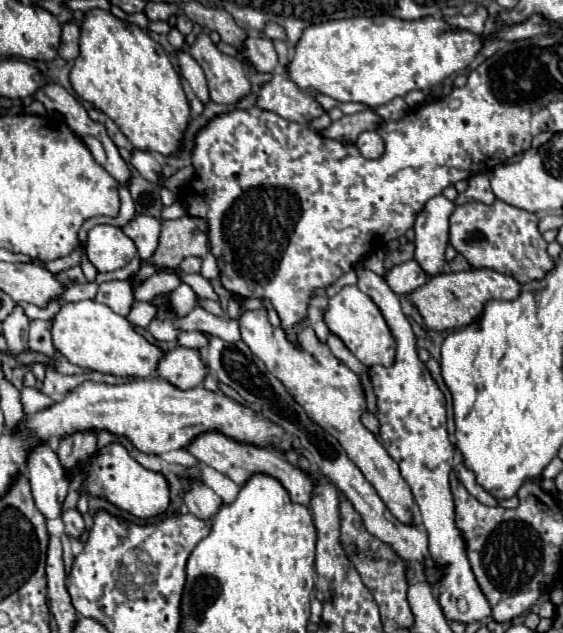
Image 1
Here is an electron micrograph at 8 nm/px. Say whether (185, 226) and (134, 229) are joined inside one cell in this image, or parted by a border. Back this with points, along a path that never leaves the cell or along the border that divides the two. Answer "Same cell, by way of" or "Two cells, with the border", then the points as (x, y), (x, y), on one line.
Two cells, with the border (141, 259), (149, 259), (154, 254), (155, 248), (157, 248), (158, 246), (159, 232), (161, 232), (161, 220)

